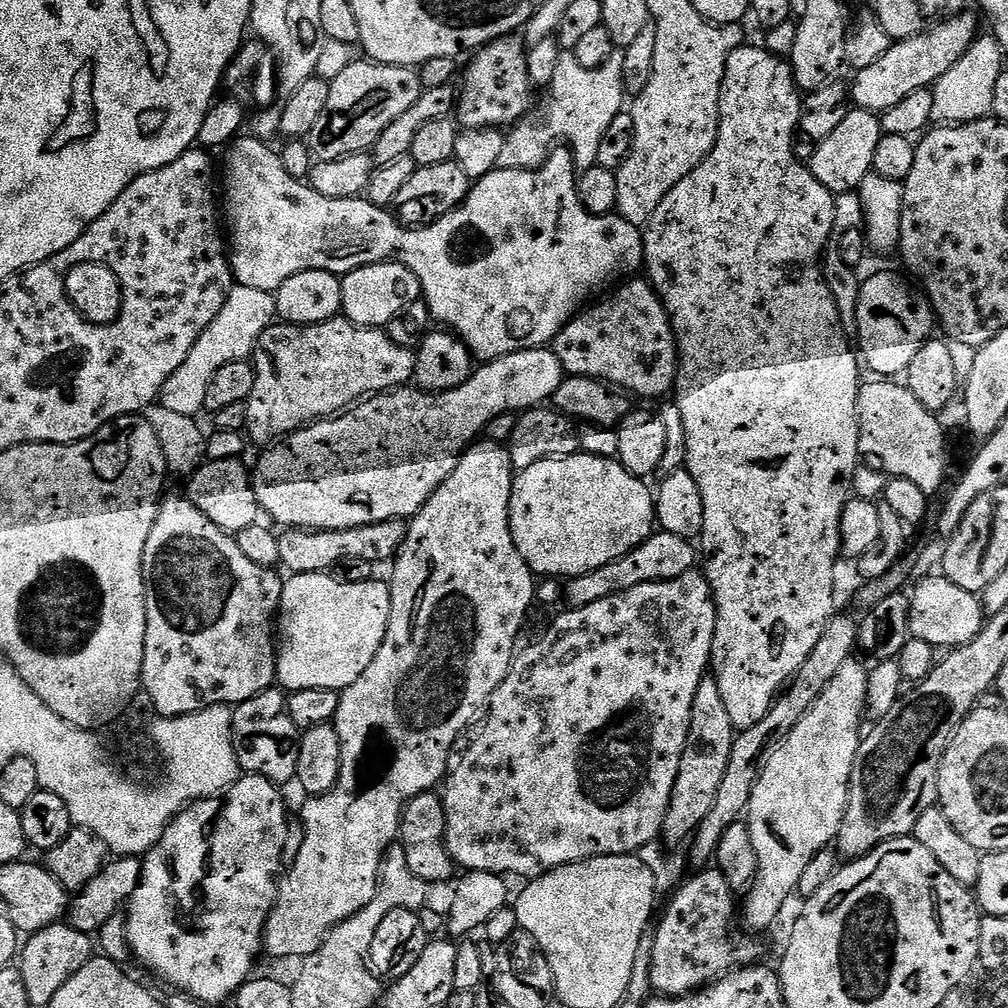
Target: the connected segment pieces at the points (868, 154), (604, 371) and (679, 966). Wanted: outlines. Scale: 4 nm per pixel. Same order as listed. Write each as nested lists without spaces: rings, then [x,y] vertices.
[[[853,107],[842,118],[839,126],[825,140],[819,141],[812,152],[810,167],[814,178],[834,194],[855,192],[867,176],[873,175],[874,150],[878,150],[881,138],[880,118],[877,113]]]
[[[632,278],[617,288],[620,289],[609,300],[604,300],[601,304],[593,303],[569,320],[568,325],[555,338],[555,354],[567,375],[589,376],[595,380],[603,380],[605,384],[633,397],[641,396],[644,400],[659,401],[664,398],[659,396],[664,396],[667,392],[669,395],[675,389],[676,367],[680,364],[672,319],[668,316],[664,303],[660,301],[660,295],[652,289],[647,279]]]
[[[700,870],[689,875],[668,901],[660,925],[658,920],[654,928],[654,962],[650,966],[653,993],[686,996],[737,966],[748,966],[761,959],[759,942],[751,940],[756,938],[732,936],[732,915],[737,915],[738,900],[718,870]]]

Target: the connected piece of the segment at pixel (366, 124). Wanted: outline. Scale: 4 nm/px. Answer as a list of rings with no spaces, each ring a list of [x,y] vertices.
[[[353,62],[330,82],[330,98],[322,118],[314,122],[314,130],[306,137],[309,152],[317,161],[337,160],[355,152],[368,152],[378,134],[418,102],[422,85],[413,69],[375,62]]]

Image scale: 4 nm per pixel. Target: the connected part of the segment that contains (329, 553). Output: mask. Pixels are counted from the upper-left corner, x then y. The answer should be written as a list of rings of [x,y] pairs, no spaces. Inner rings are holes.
[[[387,520],[370,526],[358,526],[341,532],[309,532],[307,530],[288,530],[277,539],[280,564],[288,567],[292,574],[302,572],[328,572],[338,562],[346,558],[362,558],[373,566],[379,560],[391,561],[399,550],[408,525],[402,520]]]

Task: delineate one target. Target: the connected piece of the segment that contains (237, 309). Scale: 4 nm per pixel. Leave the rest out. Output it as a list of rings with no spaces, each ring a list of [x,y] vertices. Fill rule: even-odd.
[[[241,284],[233,286],[228,292],[226,306],[222,306],[222,310],[218,310],[218,318],[202,330],[198,342],[194,342],[194,350],[186,354],[186,362],[182,362],[182,366],[166,378],[166,386],[162,386],[158,397],[159,404],[173,413],[199,417],[204,412],[210,378],[214,378],[226,362],[249,359],[255,353],[258,338],[276,319],[276,297],[273,293]]]

